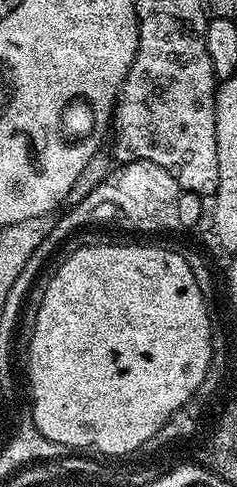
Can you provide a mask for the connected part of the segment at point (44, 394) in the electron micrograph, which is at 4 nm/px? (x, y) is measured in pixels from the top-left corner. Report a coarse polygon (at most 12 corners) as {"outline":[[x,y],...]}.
{"outline":[[72,251],[28,339],[48,440],[130,456],[214,354],[185,253]]}

